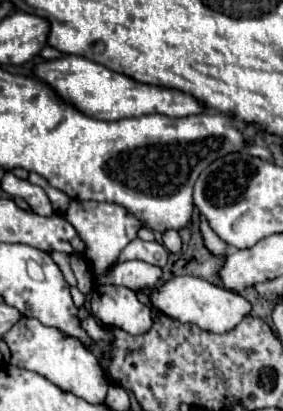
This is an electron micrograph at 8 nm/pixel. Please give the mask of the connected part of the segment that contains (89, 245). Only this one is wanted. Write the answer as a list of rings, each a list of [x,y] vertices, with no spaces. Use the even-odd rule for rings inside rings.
[[[72,200],[64,218],[74,226],[74,230],[78,232],[80,240],[84,242],[84,260],[88,262],[90,270],[94,274],[106,274],[110,272],[116,262],[118,262],[118,254],[122,252],[122,248],[132,242],[136,238],[138,228],[142,228],[144,224],[138,222],[138,218],[134,218],[132,214],[128,214],[128,210],[124,206],[118,204],[108,204],[108,202],[82,202],[82,200]]]

